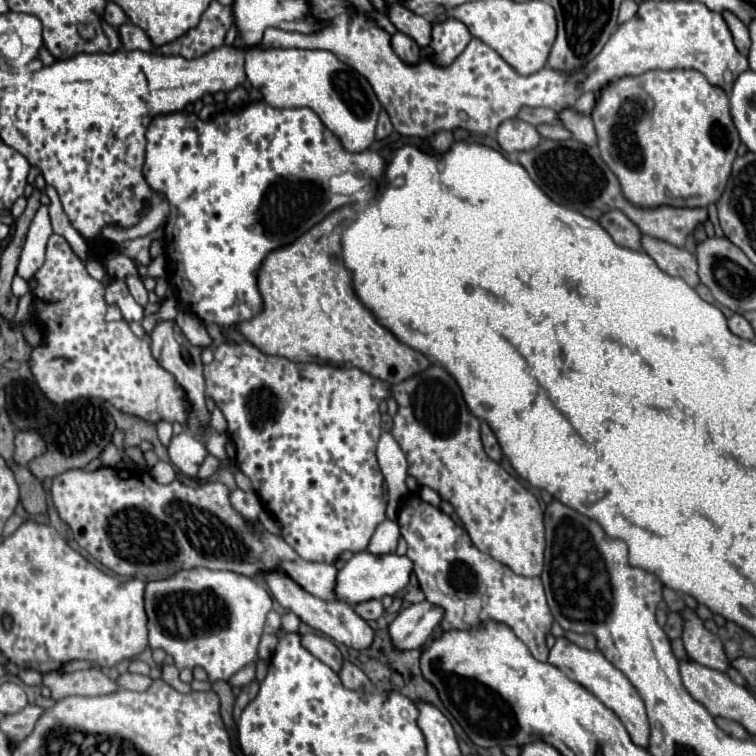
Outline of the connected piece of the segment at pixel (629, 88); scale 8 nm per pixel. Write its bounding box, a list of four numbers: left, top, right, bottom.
[591,69,739,207]

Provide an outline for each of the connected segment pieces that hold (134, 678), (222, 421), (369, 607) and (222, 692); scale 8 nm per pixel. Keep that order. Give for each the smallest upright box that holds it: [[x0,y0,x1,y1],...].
[[115,673,151,691],[210,407,227,433],[353,599,385,621],[213,683,235,729]]

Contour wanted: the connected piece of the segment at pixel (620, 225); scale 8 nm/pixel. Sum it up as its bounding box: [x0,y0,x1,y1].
[599,211,643,251]

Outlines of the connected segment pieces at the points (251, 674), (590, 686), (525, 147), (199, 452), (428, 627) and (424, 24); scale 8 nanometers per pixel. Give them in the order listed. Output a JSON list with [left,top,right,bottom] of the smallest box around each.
[[229,663,255,687],[547,637,649,747],[497,119,541,153],[169,431,207,477],[389,601,443,649],[389,3,431,47]]

